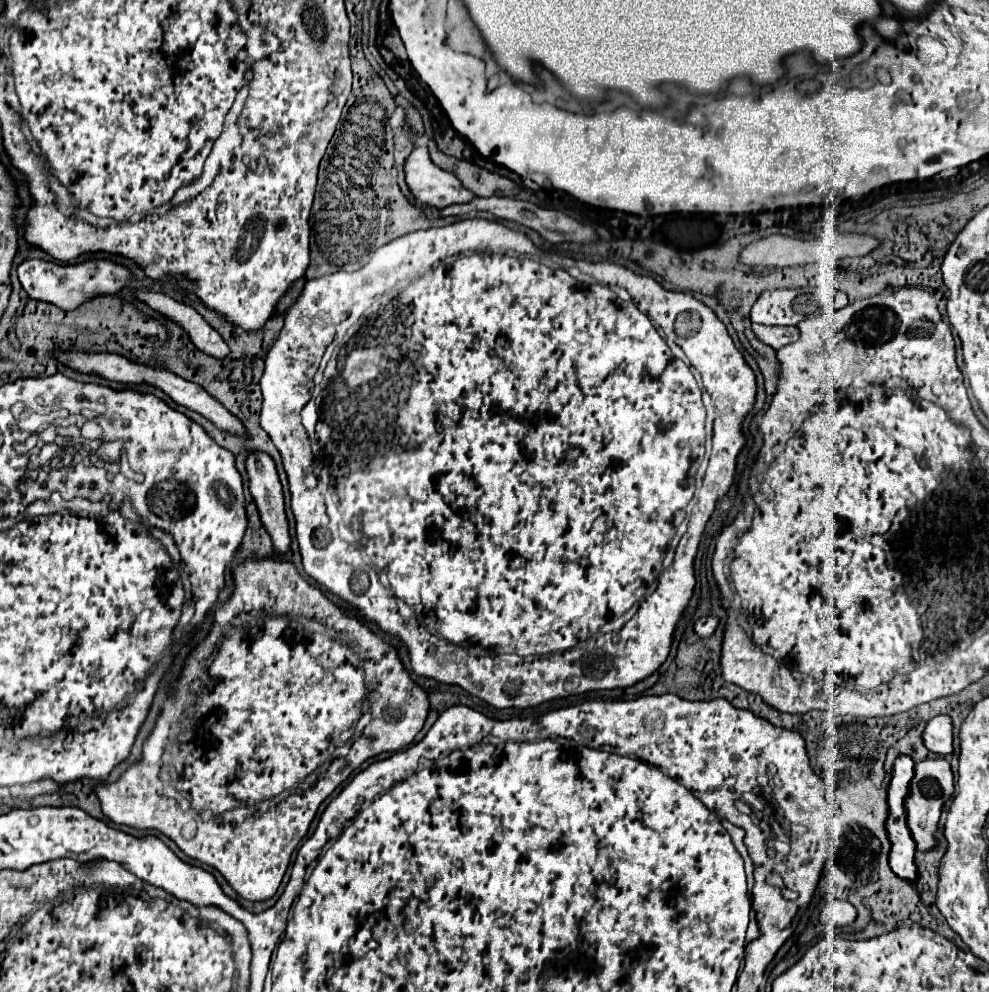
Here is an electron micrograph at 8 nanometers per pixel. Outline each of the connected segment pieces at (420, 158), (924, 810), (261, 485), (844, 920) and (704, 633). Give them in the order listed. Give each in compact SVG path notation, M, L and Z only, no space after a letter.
M416 146L406 160L406 182L412 194L428 206L446 208L476 198L474 192L464 188L460 180L436 164L432 164L426 146Z
M928 758L924 762L918 762L910 788L912 788L912 794L906 800L908 828L912 832L916 848L920 852L930 852L938 846L936 832L938 832L938 820L940 820L942 806L954 796L954 774L952 774L950 762L946 758L936 758L936 760Z
M252 452L246 460L246 470L250 476L250 492L258 504L262 524L272 538L274 552L284 556L290 550L292 538L284 510L284 492L274 460L264 452Z
M830 898L824 904L822 912L820 912L820 922L824 926L830 926L830 928L834 928L834 926L848 926L848 924L852 924L856 920L856 914L858 912L856 912L856 908L850 902Z
M708 616L708 618L700 618L700 620L696 622L696 626L694 626L694 628L696 628L696 634L698 634L698 636L708 638L708 636L712 636L712 634L716 632L718 624L720 624L720 620L718 620L718 618Z

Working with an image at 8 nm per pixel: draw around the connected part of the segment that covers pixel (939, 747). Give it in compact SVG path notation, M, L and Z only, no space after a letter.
M936 716L926 724L924 730L924 744L930 752L940 756L952 754L952 718L950 716Z

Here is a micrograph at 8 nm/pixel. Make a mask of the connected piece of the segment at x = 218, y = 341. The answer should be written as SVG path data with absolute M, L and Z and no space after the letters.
M140 292L136 294L140 300L148 302L154 310L160 310L168 318L176 320L192 338L196 348L200 348L206 354L212 354L216 358L224 358L230 350L222 336L192 308L186 304L180 304L160 292Z

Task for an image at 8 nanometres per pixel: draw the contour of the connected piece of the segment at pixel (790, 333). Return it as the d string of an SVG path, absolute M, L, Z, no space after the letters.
M752 324L754 334L768 346L772 348L782 348L784 344L792 344L800 338L798 326L762 326L762 324Z

